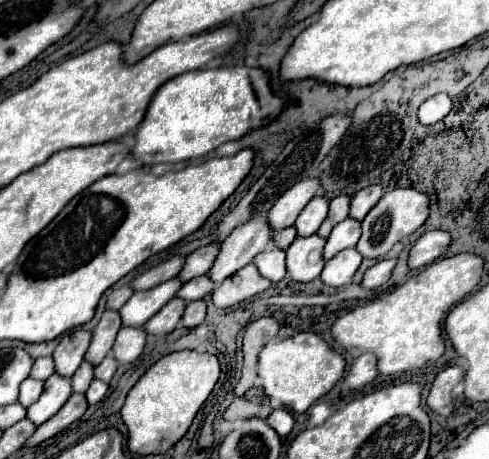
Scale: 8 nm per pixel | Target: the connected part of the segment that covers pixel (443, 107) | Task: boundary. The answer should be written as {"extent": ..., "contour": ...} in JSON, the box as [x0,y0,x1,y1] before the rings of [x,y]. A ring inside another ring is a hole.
{"extent":[419,93,451,125],"contour":[[[437,93],[433,97],[429,97],[421,107],[419,107],[419,123],[421,125],[433,125],[437,121],[441,121],[449,111],[451,111],[451,99],[447,93]]]}

